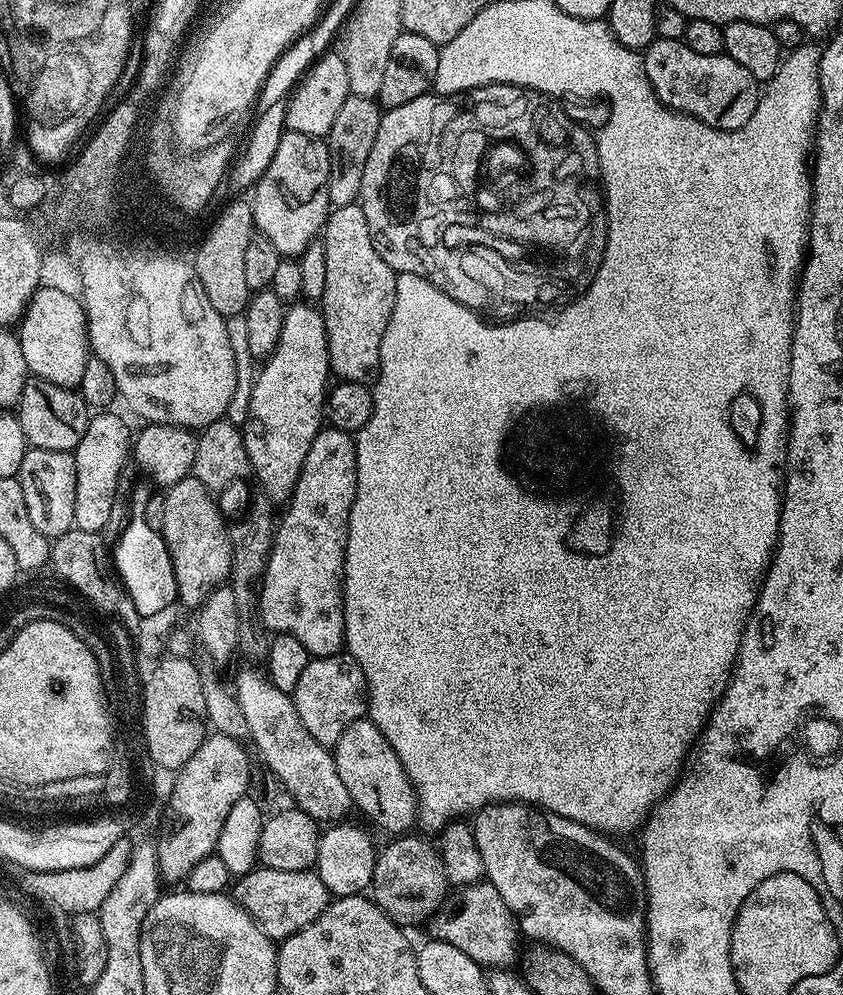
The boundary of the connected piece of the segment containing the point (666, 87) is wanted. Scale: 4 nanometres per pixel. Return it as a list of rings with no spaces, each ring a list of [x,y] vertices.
[[[659,38],[643,49],[642,55],[648,84],[668,108],[685,112],[722,130],[738,130],[750,122],[750,114],[754,114],[760,101],[762,84],[754,78],[754,74],[750,74],[750,70],[738,66],[734,58],[723,54],[694,54],[683,39]]]

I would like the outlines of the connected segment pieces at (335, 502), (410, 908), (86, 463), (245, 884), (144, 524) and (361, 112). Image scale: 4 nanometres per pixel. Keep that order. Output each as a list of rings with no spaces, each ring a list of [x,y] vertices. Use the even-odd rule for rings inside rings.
[[[331,426],[321,427],[320,433],[314,438],[314,442],[310,442],[310,454],[306,454],[306,462],[302,466],[300,477],[292,491],[292,499],[287,501],[286,508],[288,508],[288,513],[285,514],[284,521],[281,524],[279,521],[278,527],[275,529],[274,539],[271,541],[273,544],[270,544],[268,554],[268,567],[264,570],[262,583],[258,588],[259,616],[263,621],[264,627],[276,634],[288,632],[294,638],[298,638],[298,642],[302,642],[302,646],[306,646],[309,657],[312,658],[335,656],[345,647],[342,573],[344,570],[344,547],[348,545],[348,523],[350,522],[354,501],[356,501],[356,441],[347,432]]]
[[[400,834],[379,849],[370,885],[370,898],[390,919],[403,928],[424,923],[443,903],[448,890],[448,879],[442,858],[420,836]],[[446,890],[446,891],[445,891]]]
[[[100,410],[89,419],[86,434],[74,450],[76,458],[76,501],[74,502],[74,525],[87,532],[101,533],[110,520],[110,506],[118,480],[126,472],[124,463],[130,460],[130,445],[134,436],[128,433],[128,424],[112,410]]]
[[[257,866],[245,876],[235,881],[234,898],[254,918],[254,922],[273,942],[279,942],[298,934],[318,914],[328,909],[330,893],[322,878],[315,871],[295,872],[294,870],[274,870]]]
[[[138,482],[133,485],[131,496],[132,518],[121,538],[115,544],[112,554],[117,576],[120,577],[127,599],[129,596],[139,617],[171,608],[179,599],[177,579],[174,578],[173,560],[170,558],[163,533],[157,527],[156,529],[152,527],[144,516],[150,502],[151,490],[147,483],[144,484]]]
[[[349,95],[342,102],[342,110],[334,118],[326,137],[330,174],[328,175],[328,203],[332,208],[341,208],[357,203],[362,190],[362,174],[366,171],[366,158],[370,158],[370,149],[374,147],[374,138],[378,135],[378,126],[382,109],[373,98]]]

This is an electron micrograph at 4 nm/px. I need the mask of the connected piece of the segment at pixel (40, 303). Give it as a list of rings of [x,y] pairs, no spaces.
[[[37,288],[22,313],[18,335],[31,375],[54,382],[54,386],[79,389],[90,355],[90,345],[88,318],[83,303],[77,297],[52,288]]]

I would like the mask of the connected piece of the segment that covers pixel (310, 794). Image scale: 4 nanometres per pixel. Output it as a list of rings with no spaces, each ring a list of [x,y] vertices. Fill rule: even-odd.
[[[242,672],[236,680],[234,695],[246,722],[249,723],[251,743],[255,743],[269,770],[283,782],[295,807],[320,824],[343,821],[353,809],[352,799],[339,778],[331,751],[306,730],[289,693],[278,690],[263,673]]]

